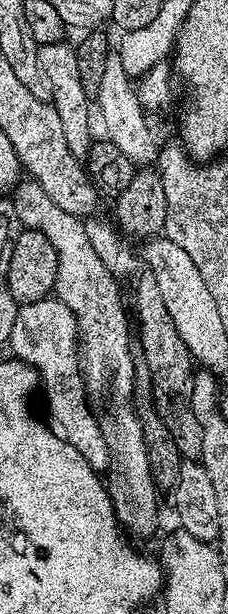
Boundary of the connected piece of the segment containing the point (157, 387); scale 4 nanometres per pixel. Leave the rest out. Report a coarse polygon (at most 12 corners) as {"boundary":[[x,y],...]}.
{"boundary":[[150,271],[136,284],[152,404],[181,457],[199,458],[194,361]]}

